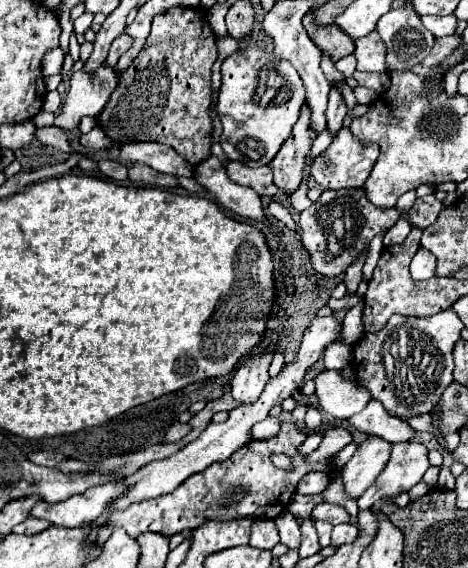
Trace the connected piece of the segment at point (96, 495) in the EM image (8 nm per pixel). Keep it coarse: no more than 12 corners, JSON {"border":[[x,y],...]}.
{"border":[[111,481],[59,503],[39,501],[31,517],[59,527],[95,521],[125,493]]}

